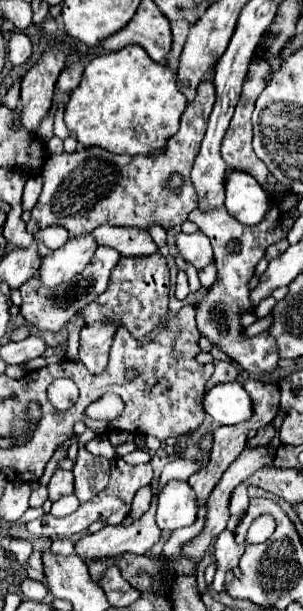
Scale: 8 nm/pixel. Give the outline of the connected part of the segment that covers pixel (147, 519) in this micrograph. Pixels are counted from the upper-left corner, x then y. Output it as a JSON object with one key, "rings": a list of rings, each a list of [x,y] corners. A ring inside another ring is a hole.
{"rings":[[[152,502],[150,510],[130,526],[106,526],[96,534],[86,534],[78,542],[74,542],[74,550],[82,560],[104,560],[116,558],[124,552],[130,554],[146,554],[160,538],[160,528],[154,520],[156,502]]]}

